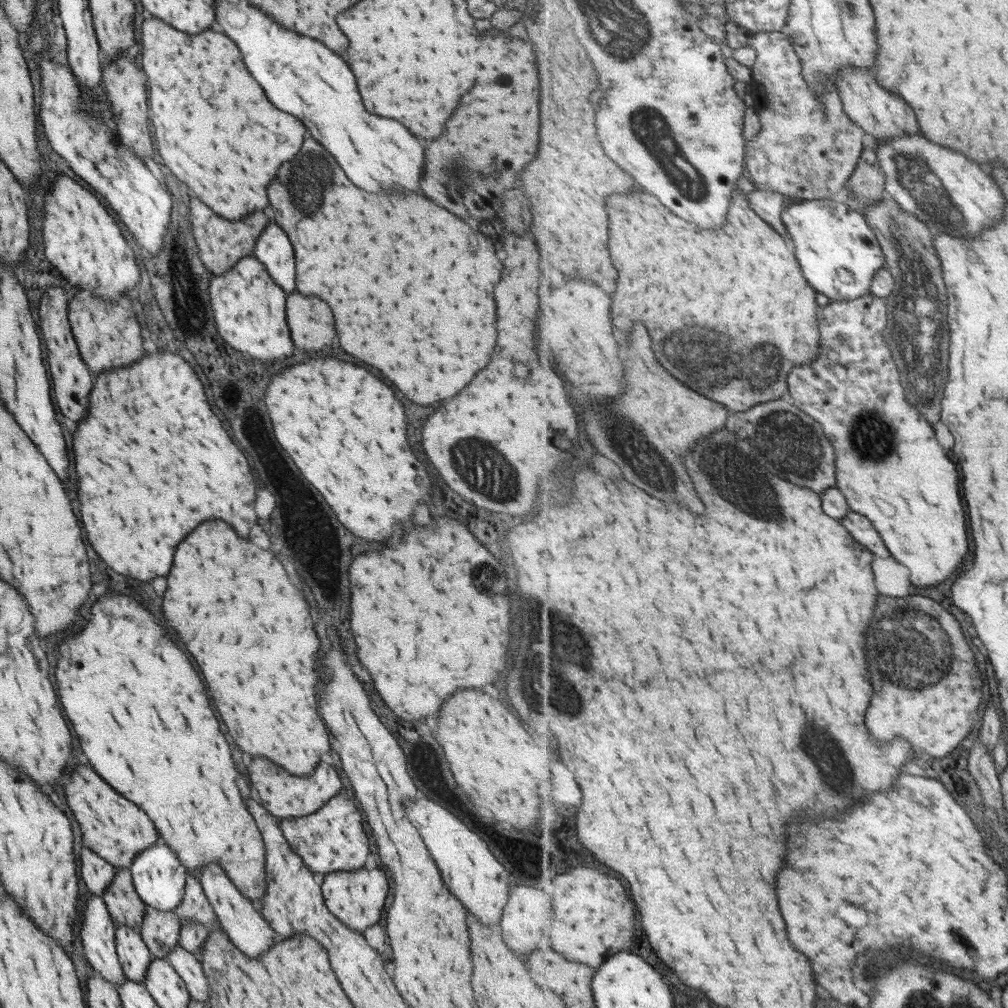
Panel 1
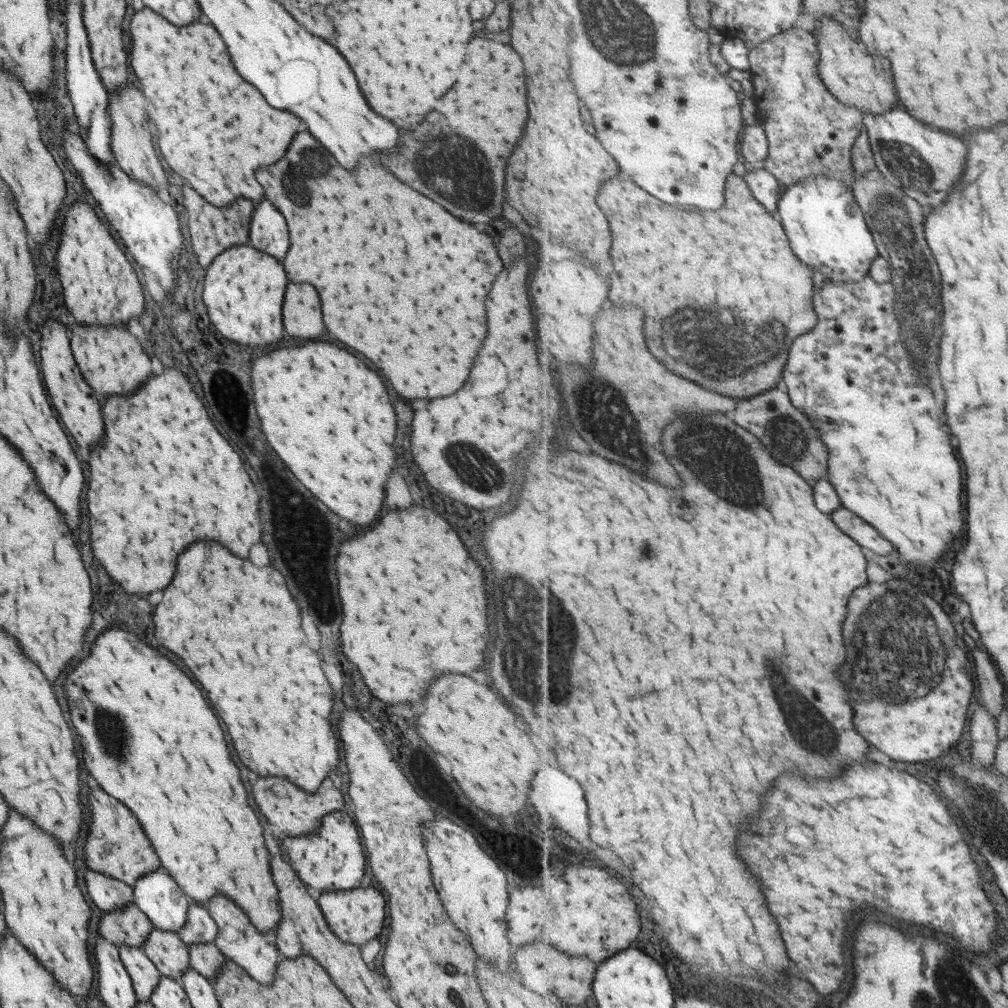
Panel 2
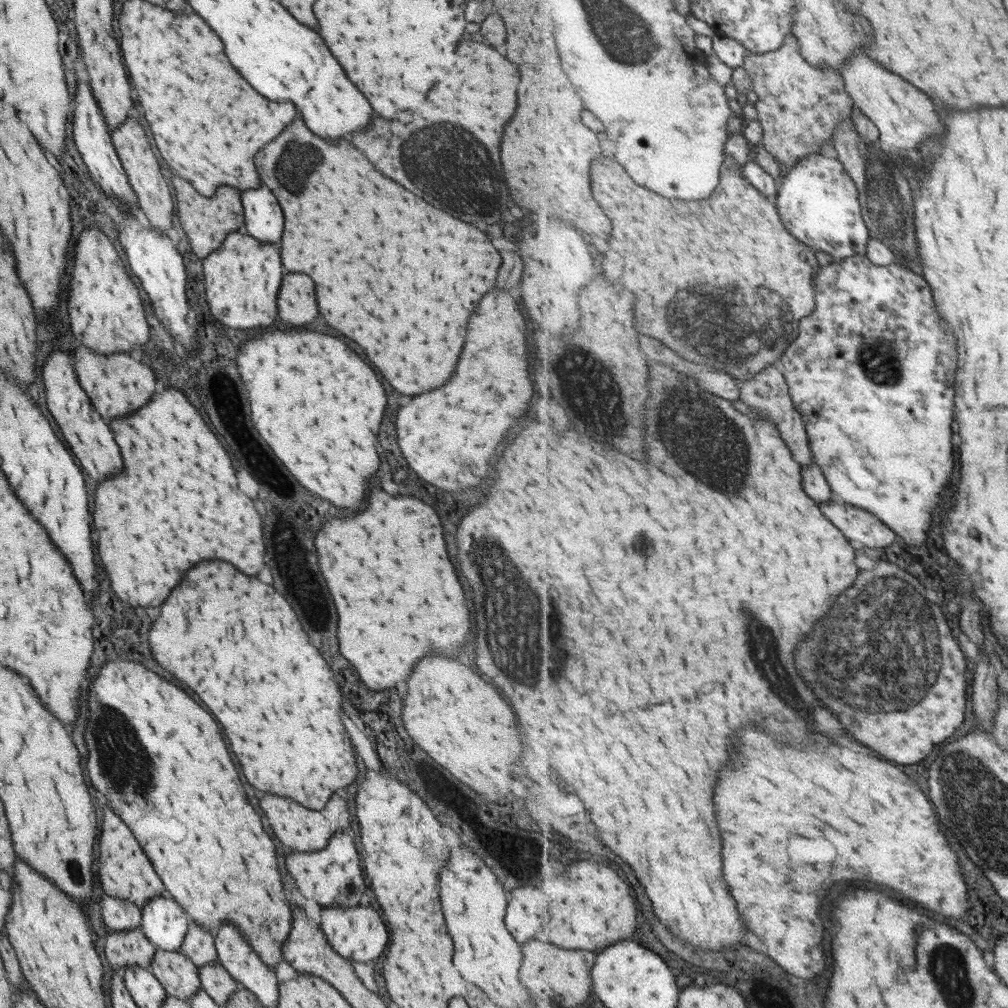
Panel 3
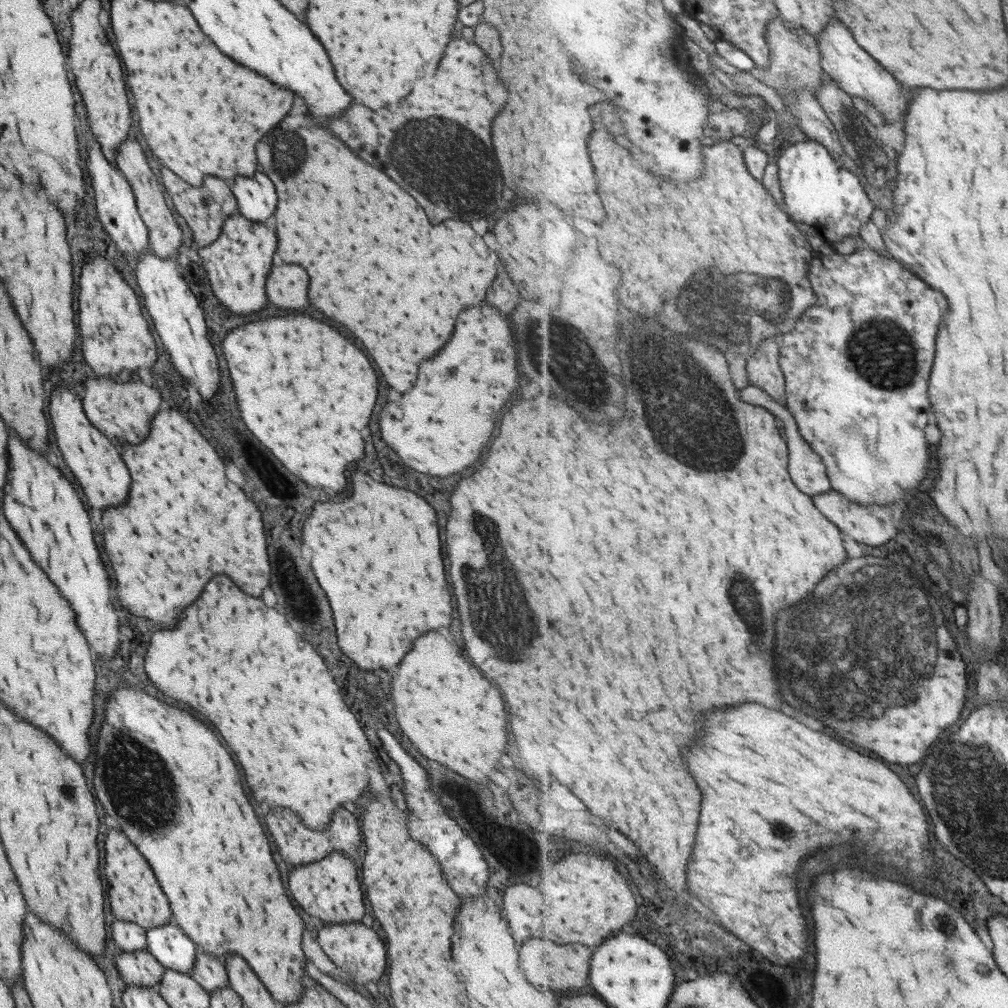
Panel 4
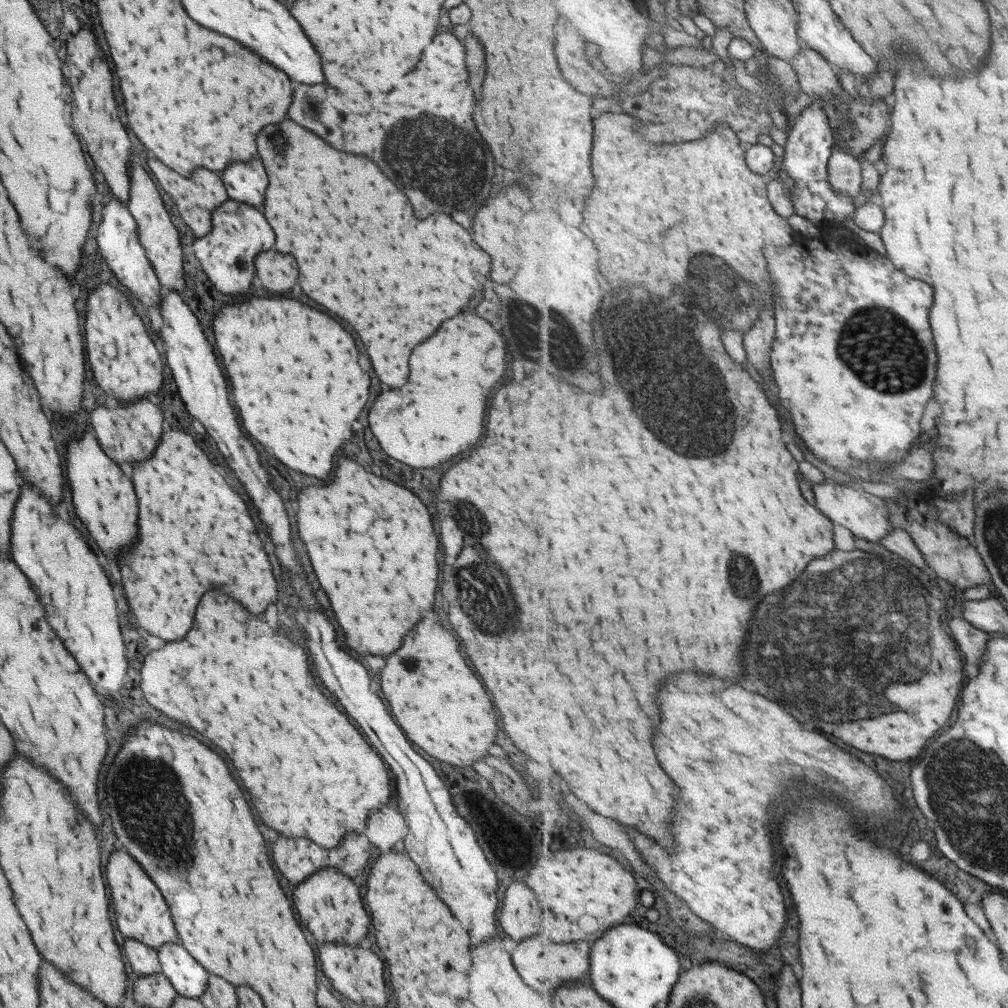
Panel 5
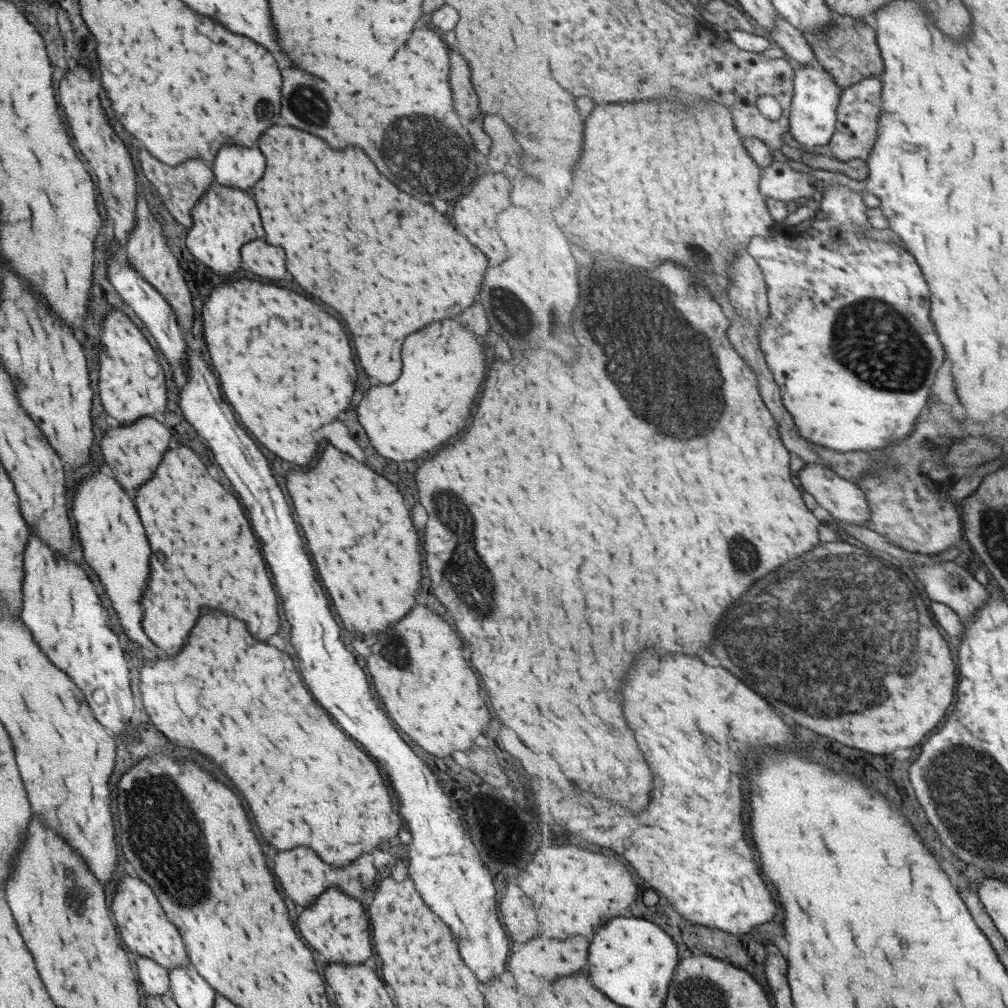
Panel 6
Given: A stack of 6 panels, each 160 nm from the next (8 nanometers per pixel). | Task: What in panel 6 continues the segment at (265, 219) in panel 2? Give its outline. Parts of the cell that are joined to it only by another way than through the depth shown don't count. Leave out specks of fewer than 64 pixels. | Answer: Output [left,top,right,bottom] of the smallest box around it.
[210,144,265,192]

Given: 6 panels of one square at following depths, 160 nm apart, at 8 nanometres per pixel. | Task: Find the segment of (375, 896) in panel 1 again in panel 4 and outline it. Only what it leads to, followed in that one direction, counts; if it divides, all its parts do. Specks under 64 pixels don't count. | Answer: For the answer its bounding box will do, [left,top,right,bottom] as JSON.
[316,922,385,984]

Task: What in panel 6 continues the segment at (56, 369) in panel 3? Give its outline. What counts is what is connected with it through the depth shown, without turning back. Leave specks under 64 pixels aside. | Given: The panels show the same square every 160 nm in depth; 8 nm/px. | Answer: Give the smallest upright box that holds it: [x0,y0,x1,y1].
[71,465,155,659]

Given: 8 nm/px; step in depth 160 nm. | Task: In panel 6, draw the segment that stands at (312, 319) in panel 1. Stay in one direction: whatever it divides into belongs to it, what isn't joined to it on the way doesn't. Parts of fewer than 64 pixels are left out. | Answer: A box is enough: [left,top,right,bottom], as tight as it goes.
[240,240,285,280]

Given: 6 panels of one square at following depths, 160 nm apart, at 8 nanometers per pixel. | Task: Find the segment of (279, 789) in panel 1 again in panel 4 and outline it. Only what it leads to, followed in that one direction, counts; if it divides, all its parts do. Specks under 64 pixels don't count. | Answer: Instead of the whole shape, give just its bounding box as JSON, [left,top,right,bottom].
[265,808,362,866]

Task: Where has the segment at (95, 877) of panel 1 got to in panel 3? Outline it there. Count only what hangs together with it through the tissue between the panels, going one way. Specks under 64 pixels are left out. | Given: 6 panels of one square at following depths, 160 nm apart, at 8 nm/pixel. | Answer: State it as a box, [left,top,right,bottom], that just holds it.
[101,895,141,932]

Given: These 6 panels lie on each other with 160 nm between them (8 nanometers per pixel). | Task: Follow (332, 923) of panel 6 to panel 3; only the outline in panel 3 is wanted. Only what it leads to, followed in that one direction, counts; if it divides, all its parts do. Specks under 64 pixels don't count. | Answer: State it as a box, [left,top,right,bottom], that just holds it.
[285,831,363,906]

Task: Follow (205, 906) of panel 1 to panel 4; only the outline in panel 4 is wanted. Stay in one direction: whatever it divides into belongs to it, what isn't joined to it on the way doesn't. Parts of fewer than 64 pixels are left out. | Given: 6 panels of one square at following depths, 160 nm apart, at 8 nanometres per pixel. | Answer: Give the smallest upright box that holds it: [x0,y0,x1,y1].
[189,945,228,994]

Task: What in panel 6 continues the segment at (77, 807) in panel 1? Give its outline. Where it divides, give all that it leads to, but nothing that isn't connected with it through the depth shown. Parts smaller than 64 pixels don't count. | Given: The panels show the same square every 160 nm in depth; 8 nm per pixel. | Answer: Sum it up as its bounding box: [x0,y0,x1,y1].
[110,874,190,971]

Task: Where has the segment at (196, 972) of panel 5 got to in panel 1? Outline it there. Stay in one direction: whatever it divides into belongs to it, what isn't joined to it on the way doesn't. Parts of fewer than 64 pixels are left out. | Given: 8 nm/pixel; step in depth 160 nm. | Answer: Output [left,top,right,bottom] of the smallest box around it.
[128,840,188,912]

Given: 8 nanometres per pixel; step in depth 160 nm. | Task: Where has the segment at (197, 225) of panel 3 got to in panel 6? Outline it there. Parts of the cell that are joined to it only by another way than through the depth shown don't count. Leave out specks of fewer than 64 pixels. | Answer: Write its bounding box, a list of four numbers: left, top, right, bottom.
[138,150,214,228]

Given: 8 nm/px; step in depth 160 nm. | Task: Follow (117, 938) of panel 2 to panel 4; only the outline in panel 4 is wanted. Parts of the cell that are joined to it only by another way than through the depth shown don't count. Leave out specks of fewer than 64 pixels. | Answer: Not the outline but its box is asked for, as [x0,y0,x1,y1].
[113,948,164,988]

